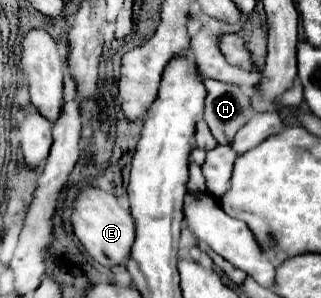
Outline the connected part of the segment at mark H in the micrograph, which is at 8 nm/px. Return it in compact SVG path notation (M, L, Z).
M203 78L207 86L203 118L219 144L231 144L235 132L253 116L251 100L237 86Z

